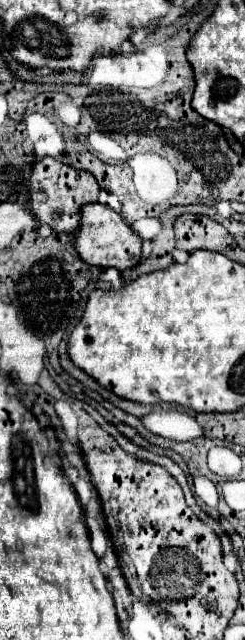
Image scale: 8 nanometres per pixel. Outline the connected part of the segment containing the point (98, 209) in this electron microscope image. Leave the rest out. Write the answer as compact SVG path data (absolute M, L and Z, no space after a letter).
M91 203L83 207L83 221L75 235L75 249L83 261L105 269L115 267L119 271L125 271L141 261L141 247L143 241L139 233L133 231L131 225L127 225L115 209L101 203Z

